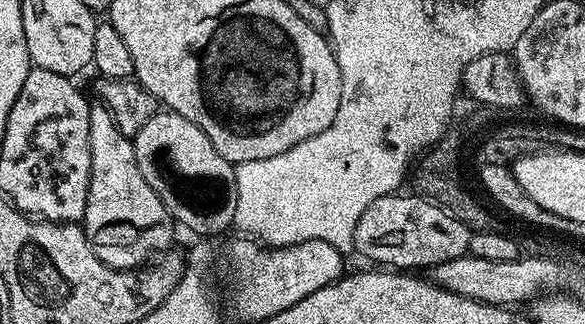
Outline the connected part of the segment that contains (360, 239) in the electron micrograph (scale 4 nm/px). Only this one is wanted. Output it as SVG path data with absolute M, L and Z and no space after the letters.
M405 193L383 196L363 212L353 237L356 253L370 258L370 263L401 272L421 272L424 266L432 268L469 253L468 226L429 199Z

